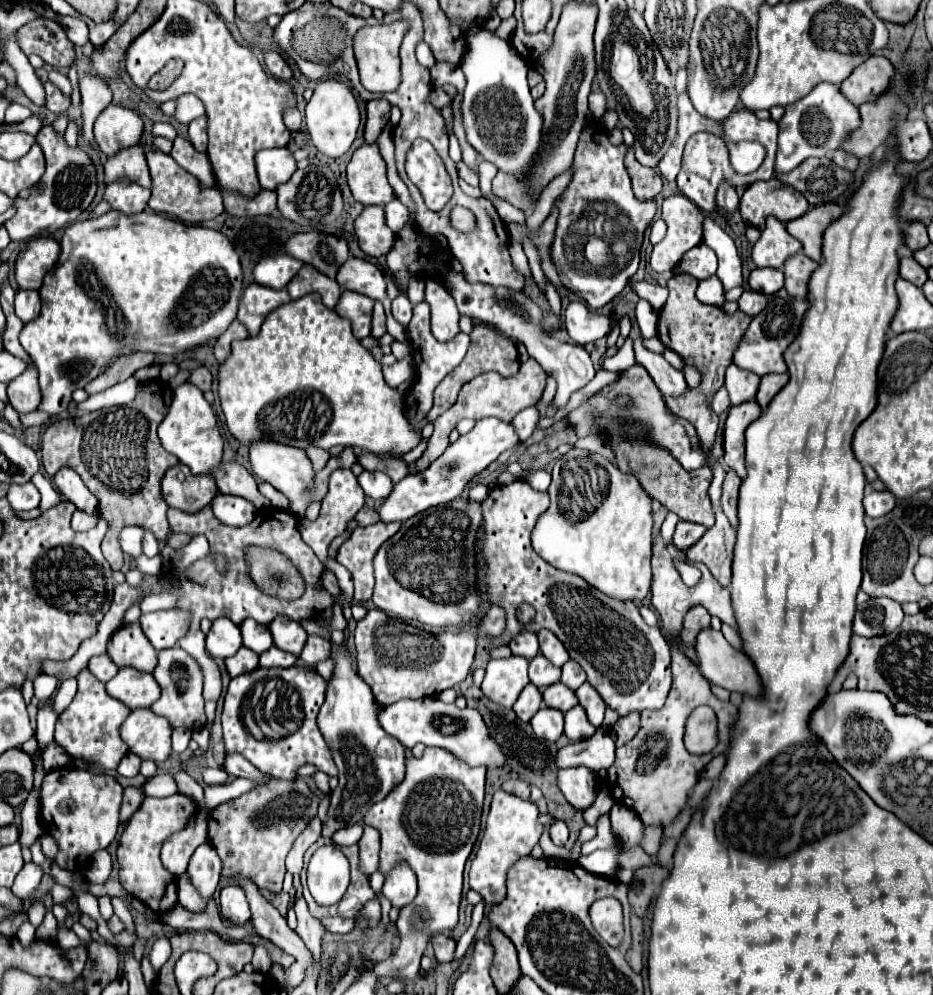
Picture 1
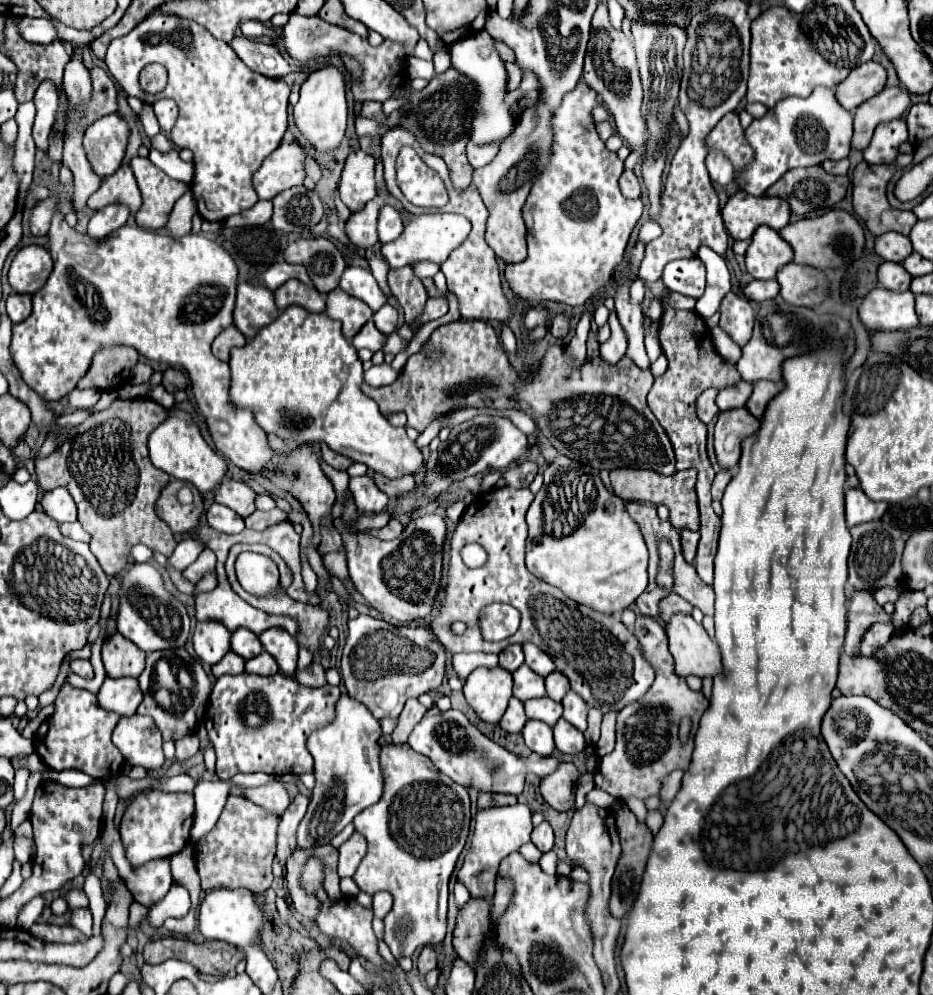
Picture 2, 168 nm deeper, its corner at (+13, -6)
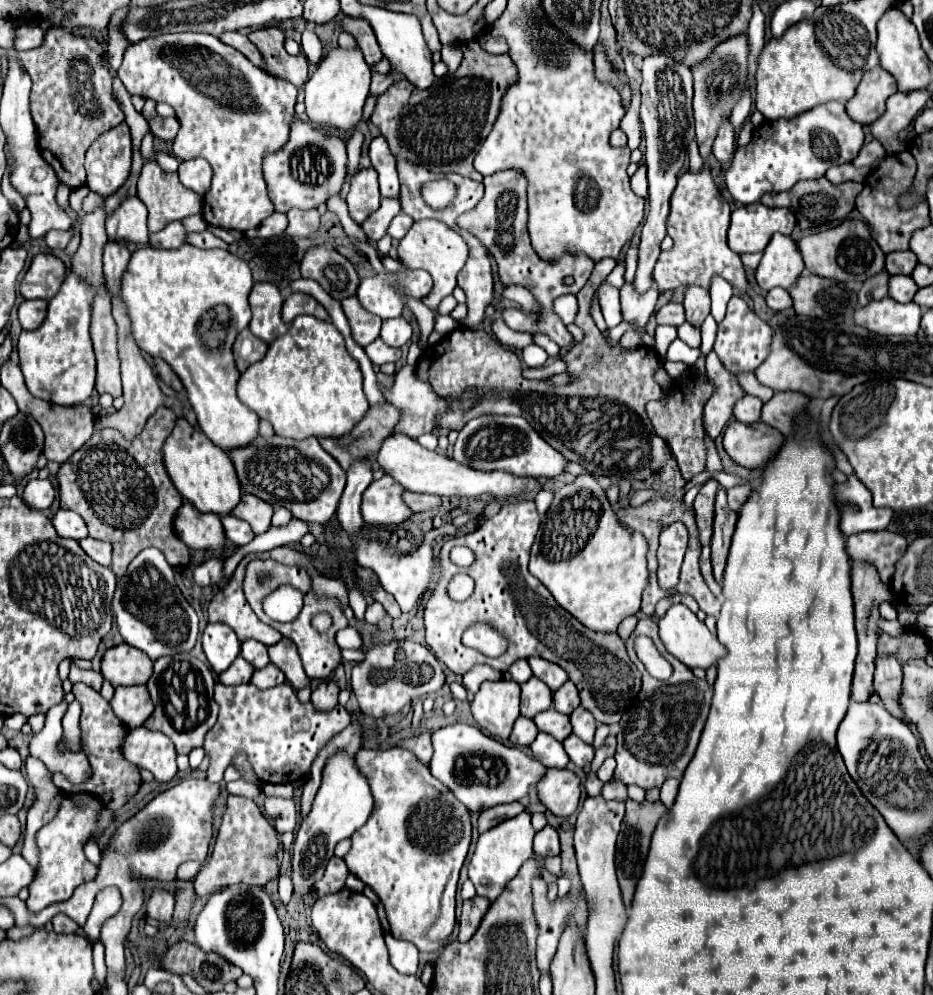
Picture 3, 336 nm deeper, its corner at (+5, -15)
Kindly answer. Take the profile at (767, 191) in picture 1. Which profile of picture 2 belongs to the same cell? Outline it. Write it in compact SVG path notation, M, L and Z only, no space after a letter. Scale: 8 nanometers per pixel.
M737 191L721 209L723 225L733 239L751 239L759 225L781 229L789 223L789 203L779 197L761 195L761 199Z

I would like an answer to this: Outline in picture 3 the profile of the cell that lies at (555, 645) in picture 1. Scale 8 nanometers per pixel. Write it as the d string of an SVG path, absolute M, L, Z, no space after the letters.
M529 658L529 666L533 670L533 674L543 680L551 690L557 690L561 684L567 682L567 672L561 670L561 666L549 662L549 660L543 660L543 658Z

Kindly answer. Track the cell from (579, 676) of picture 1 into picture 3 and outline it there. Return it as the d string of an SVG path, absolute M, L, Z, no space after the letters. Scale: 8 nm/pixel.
M565 682L559 690L553 692L553 708L561 714L571 714L579 706L579 692L571 682Z

